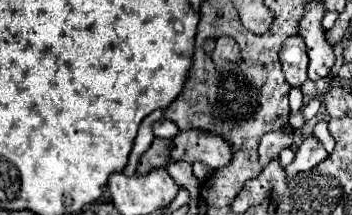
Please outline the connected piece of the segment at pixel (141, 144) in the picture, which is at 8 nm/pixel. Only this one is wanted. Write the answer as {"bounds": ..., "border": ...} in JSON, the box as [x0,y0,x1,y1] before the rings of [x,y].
{"bounds":[123,110,165,176],"border":[[[157,110],[154,113],[149,114],[141,122],[135,141],[133,149],[129,156],[129,161],[123,169],[123,173],[127,176],[133,176],[136,172],[137,164],[140,156],[150,147],[154,137],[154,134],[151,129],[151,125],[156,120],[161,120],[164,115],[165,110]]]}

